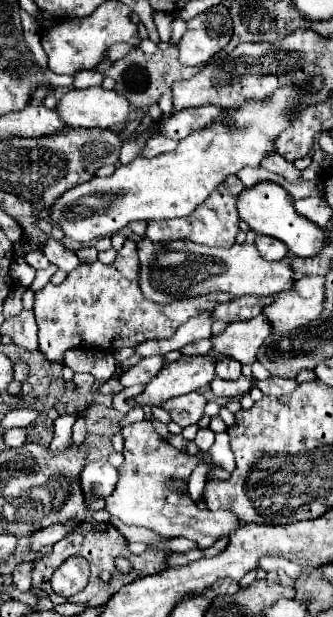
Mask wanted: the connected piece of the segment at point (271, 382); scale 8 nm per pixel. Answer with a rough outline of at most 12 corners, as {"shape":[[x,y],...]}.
{"shape":[[270,376],[256,386],[262,394],[290,394],[298,386],[296,380]]}

